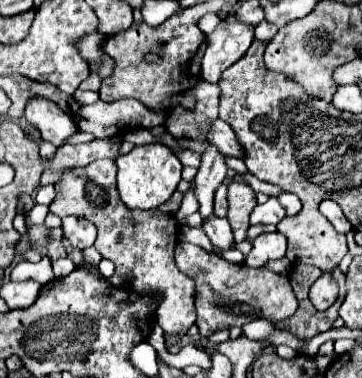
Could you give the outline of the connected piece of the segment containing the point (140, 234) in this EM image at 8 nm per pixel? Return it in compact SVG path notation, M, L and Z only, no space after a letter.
M92 162L82 168L72 168L56 184L56 198L50 204L50 212L60 218L86 218L96 226L96 250L102 254L102 258L108 258L116 264L116 274L110 278L114 286L122 286L122 278L128 276L132 280L132 288L138 294L160 292L164 296L156 310L156 322L164 330L166 348L178 344L180 338L196 322L196 286L192 284L192 278L186 278L186 274L180 272L174 262L174 248L178 244L180 228L178 222L174 228L174 220L170 214L164 214L160 210L134 212L128 206L124 206L116 190L116 164L108 162Z

